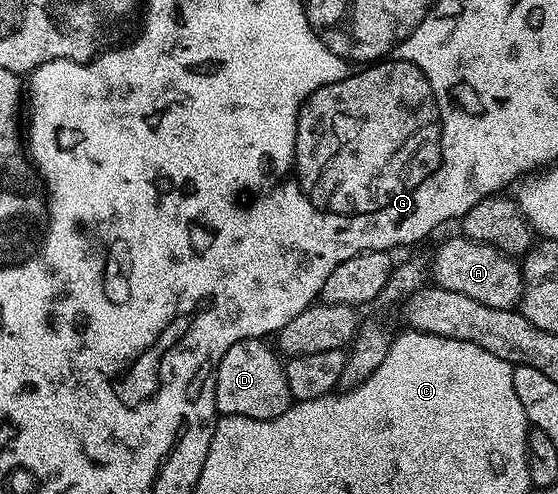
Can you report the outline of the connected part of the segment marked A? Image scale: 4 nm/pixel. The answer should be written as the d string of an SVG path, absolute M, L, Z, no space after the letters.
M456 234L451 244L443 244L436 250L435 261L431 260L429 264L429 272L432 277L435 275L434 283L438 287L465 294L477 302L485 302L485 306L514 309L523 299L523 269L520 261L494 248L492 244L479 244L475 240L468 240L462 234Z

